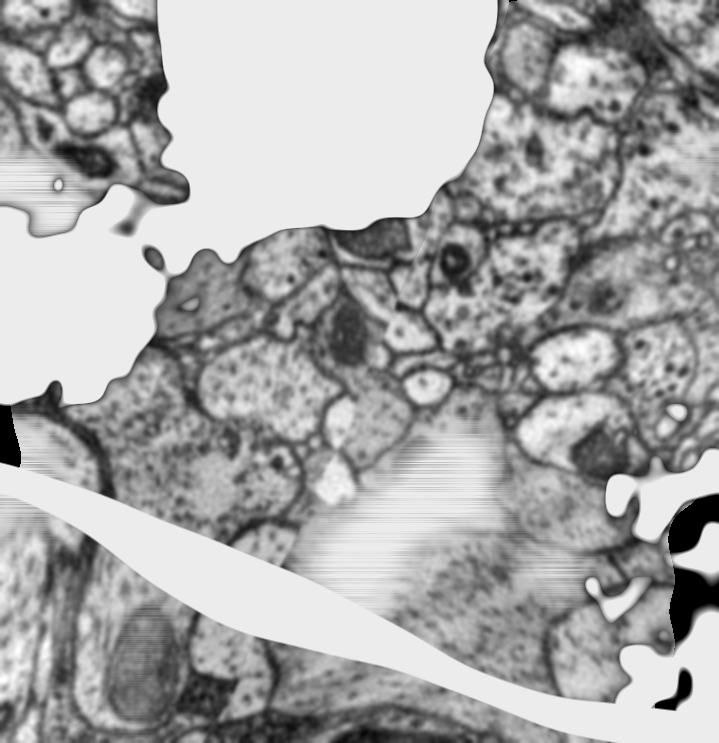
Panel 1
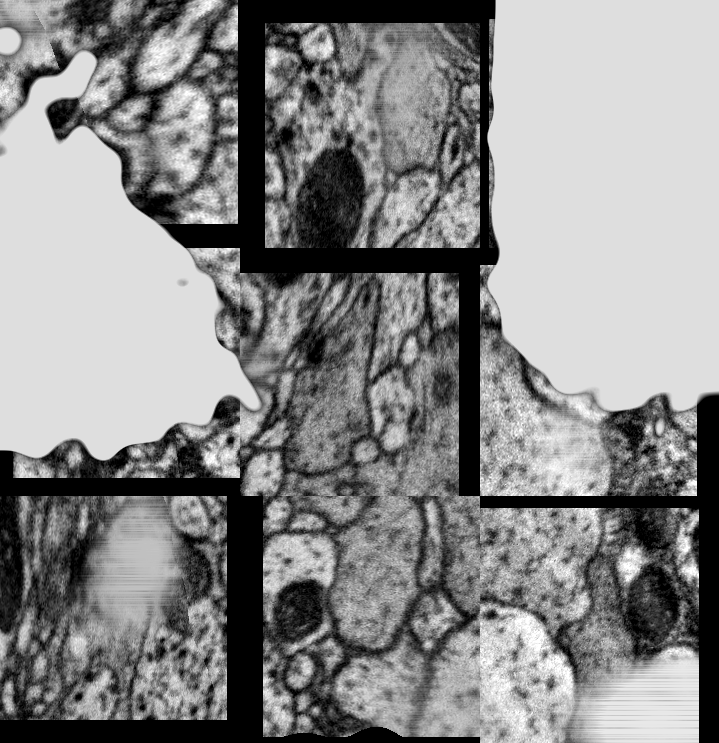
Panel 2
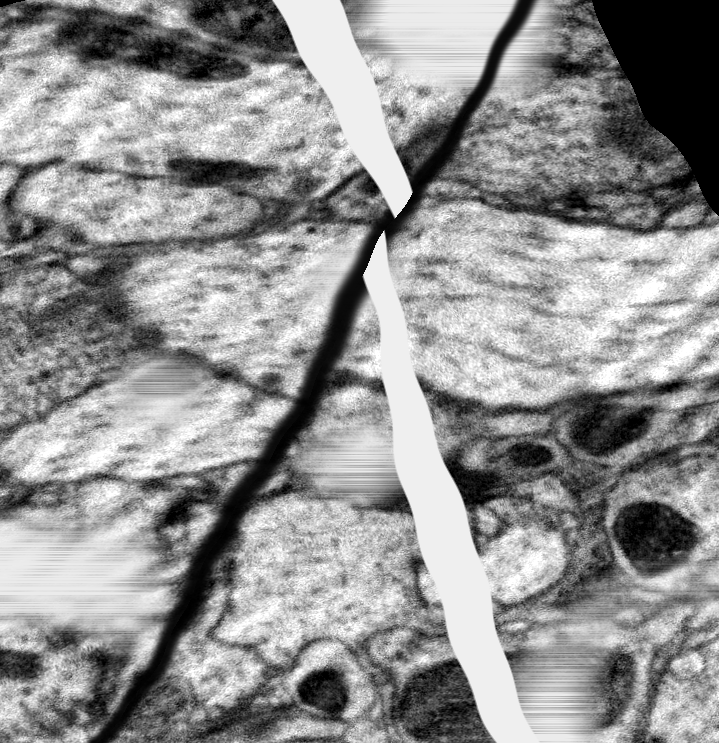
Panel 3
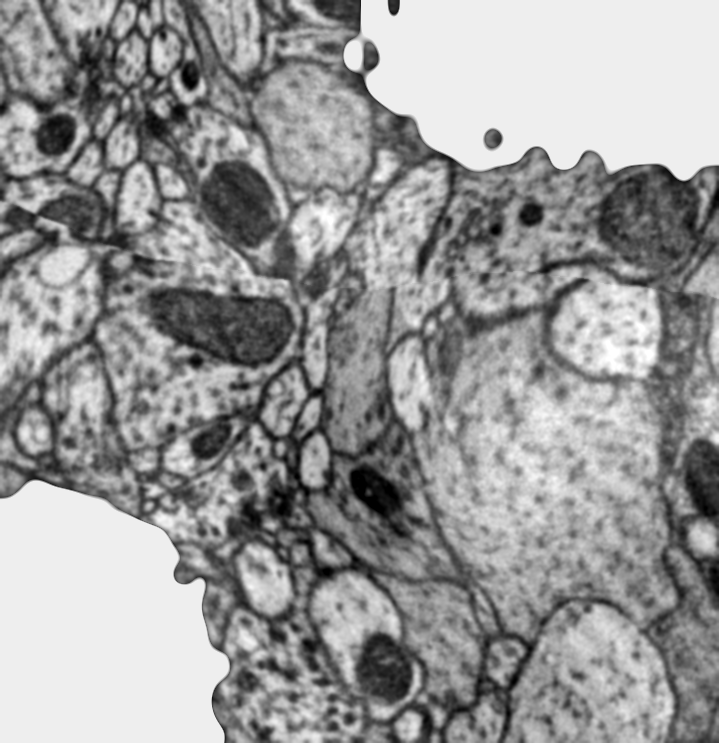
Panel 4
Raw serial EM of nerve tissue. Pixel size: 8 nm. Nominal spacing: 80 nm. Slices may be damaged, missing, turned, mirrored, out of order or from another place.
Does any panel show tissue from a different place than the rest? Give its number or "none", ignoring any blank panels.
3

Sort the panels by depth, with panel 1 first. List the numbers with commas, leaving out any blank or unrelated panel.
1, 4, 2

